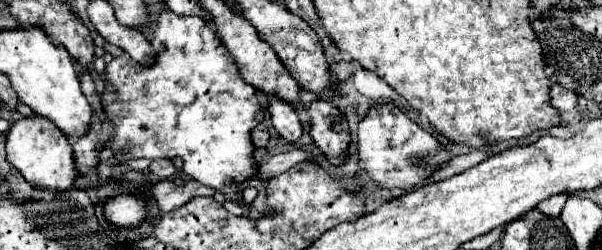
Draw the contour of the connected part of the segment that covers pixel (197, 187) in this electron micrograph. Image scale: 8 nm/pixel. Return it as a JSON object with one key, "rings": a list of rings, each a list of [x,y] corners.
{"rings":[[[189,179],[185,185],[177,187],[173,181],[161,181],[153,187],[153,195],[161,207],[161,211],[173,211],[189,203],[193,197],[213,197],[215,189],[201,185],[199,181]]]}

